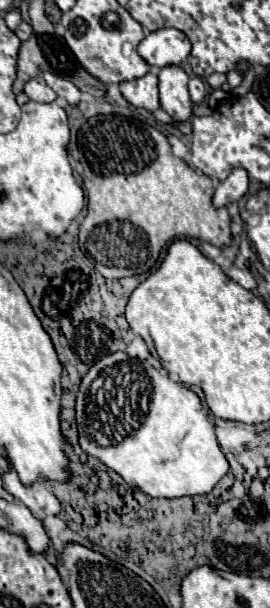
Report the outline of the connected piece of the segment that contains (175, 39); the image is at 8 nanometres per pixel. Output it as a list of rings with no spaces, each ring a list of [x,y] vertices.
[[[160,28],[148,32],[138,44],[138,54],[150,64],[164,68],[166,64],[182,64],[190,54],[190,40],[176,28]]]

